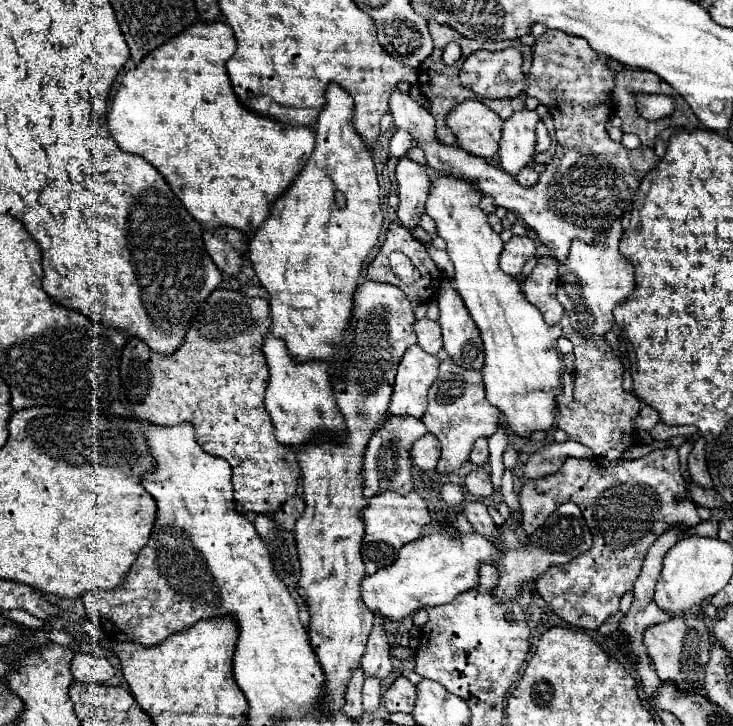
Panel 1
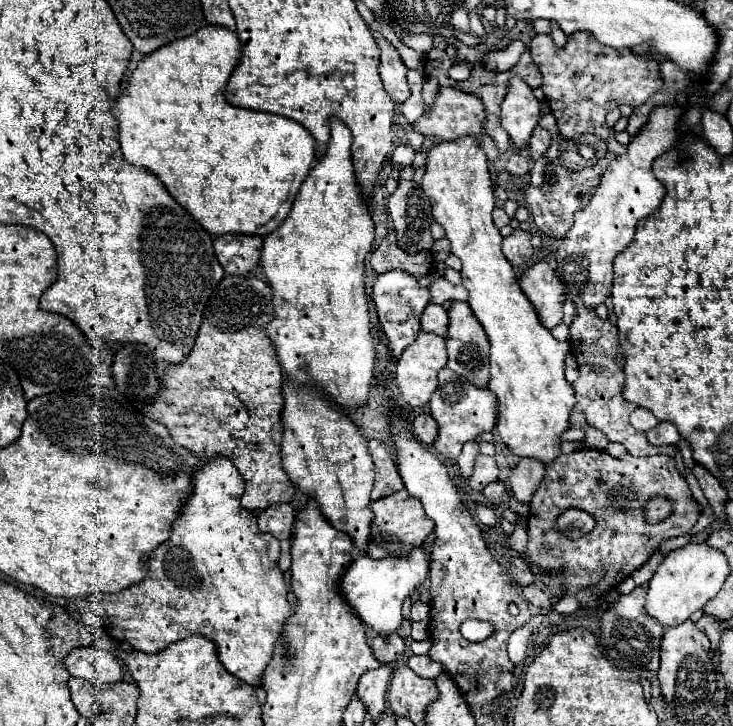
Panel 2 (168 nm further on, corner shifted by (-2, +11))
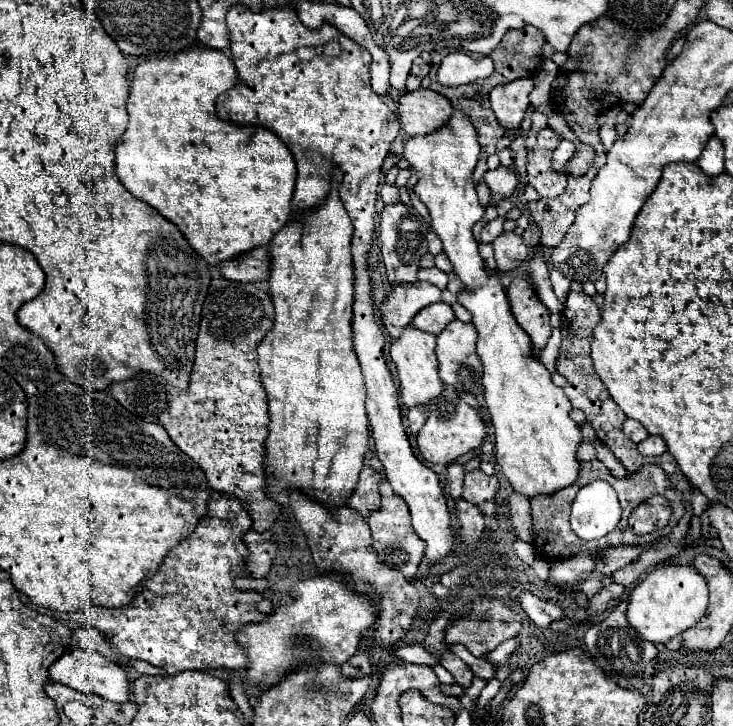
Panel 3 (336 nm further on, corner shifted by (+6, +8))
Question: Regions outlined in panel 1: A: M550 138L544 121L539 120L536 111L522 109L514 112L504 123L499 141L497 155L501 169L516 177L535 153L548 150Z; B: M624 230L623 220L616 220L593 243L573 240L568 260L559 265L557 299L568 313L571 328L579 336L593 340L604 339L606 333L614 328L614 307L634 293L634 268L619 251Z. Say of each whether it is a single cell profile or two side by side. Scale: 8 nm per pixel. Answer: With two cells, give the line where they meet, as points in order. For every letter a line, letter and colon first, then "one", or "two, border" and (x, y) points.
A: two, border (539, 120), (535, 125), (535, 152)
B: one

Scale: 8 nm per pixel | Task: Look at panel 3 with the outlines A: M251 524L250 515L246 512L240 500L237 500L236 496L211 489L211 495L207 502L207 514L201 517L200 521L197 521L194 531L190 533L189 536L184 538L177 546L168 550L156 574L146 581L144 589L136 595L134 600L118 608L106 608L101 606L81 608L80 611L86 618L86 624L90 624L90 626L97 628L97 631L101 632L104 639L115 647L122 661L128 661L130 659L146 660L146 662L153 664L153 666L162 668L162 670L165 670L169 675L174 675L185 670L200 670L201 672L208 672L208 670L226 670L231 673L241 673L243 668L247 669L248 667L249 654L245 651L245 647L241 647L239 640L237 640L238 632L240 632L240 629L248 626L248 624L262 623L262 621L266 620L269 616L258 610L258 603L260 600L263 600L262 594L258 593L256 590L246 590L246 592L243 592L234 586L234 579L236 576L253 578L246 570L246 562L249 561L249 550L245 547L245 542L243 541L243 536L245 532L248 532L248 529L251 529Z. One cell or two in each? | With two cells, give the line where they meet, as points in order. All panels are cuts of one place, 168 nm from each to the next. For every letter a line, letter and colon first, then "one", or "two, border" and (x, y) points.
A: one

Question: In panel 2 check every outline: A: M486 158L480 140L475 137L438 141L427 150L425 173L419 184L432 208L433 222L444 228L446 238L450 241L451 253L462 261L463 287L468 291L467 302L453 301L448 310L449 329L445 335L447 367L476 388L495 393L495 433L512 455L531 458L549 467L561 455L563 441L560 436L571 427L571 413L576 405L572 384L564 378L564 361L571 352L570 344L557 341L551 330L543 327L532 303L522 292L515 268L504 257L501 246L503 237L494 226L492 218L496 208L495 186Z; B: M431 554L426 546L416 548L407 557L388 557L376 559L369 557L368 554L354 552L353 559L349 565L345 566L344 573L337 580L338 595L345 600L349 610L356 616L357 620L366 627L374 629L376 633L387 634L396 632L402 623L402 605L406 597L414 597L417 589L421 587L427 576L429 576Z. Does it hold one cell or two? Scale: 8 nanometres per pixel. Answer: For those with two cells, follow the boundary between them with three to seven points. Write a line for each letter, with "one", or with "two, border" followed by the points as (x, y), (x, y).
A: two, border (467, 302), (474, 316), (484, 329), (489, 341), (489, 389)
B: one

